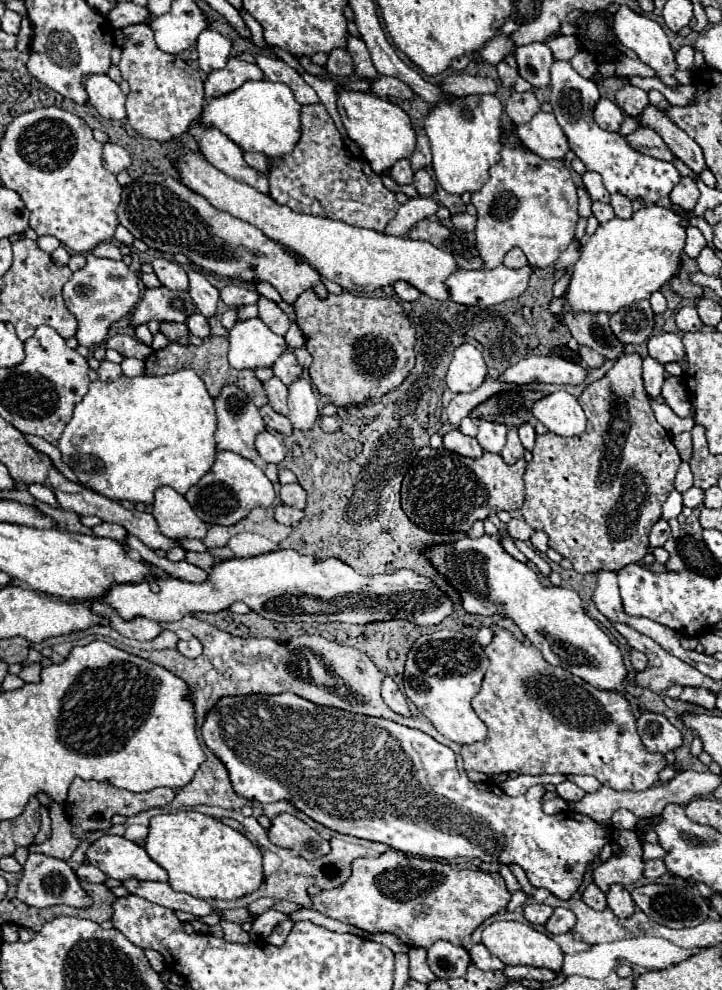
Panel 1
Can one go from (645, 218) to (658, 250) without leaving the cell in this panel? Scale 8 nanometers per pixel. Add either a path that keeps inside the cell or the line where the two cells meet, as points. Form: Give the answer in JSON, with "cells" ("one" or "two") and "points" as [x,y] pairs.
{"cells":"one","points":[[658,235]]}

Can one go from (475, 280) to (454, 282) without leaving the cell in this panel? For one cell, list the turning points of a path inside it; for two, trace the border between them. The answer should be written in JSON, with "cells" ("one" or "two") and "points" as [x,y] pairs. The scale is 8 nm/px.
{"cells":"one","points":[[464,286]]}

